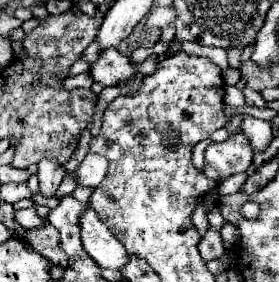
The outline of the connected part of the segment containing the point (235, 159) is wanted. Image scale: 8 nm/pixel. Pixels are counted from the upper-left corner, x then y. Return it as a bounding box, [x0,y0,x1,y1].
[204,132,252,180]

